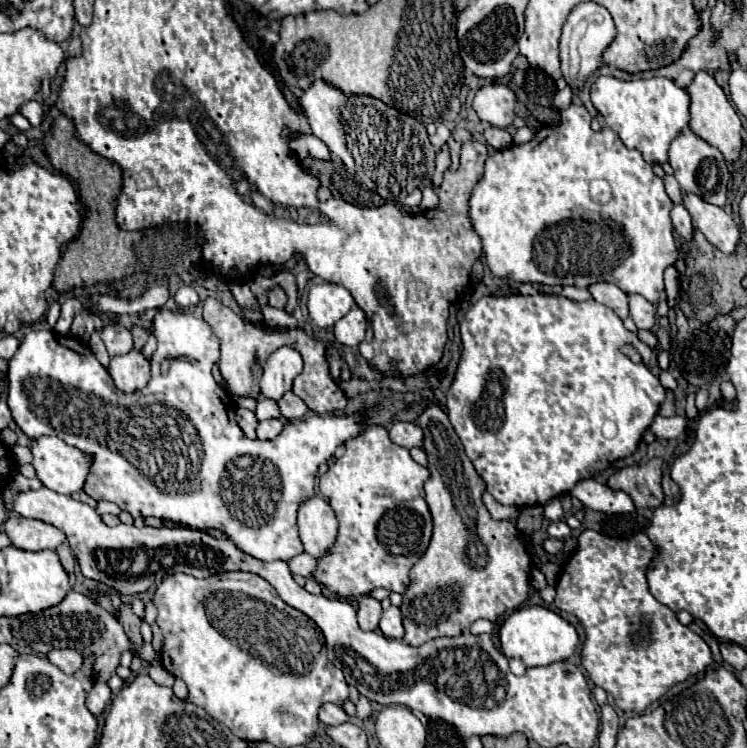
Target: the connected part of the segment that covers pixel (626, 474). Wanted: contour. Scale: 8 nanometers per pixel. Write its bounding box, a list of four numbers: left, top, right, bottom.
[608,458,664,508]

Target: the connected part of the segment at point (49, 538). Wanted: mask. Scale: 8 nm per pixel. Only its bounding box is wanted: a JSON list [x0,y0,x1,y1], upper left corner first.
[2,516,66,552]

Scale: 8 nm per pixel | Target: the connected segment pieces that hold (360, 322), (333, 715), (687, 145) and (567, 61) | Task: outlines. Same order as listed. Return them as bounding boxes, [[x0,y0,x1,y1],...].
[[334,306,368,346],[320,704,348,726],[670,130,730,206],[560,2,616,94]]

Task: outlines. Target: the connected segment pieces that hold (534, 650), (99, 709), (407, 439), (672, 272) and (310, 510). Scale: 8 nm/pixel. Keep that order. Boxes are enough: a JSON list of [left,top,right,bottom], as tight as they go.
[[500,606,580,668],[86,682,110,716],[390,422,422,448],[664,266,679,308],[298,498,338,560]]

